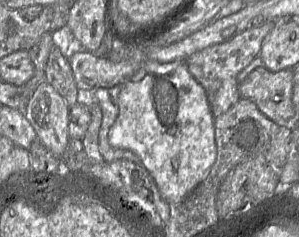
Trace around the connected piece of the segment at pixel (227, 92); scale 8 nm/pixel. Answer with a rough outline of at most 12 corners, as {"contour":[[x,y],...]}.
{"contour":[[275,21],[185,60],[215,118],[240,100],[237,76]]}

